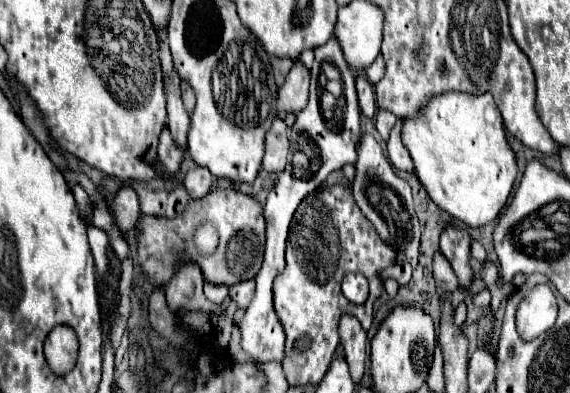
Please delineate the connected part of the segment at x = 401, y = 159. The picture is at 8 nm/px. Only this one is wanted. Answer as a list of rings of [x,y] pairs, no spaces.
[[[397,122],[395,128],[391,130],[391,138],[387,142],[387,156],[397,170],[413,172],[413,160],[401,142],[401,128],[403,128],[403,122]]]

